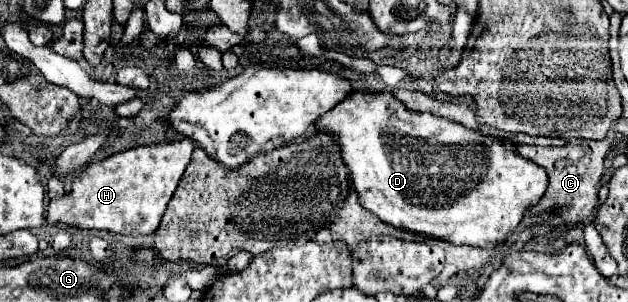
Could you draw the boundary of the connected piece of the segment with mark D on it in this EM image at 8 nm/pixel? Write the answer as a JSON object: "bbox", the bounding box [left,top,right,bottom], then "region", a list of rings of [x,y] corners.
{"bbox":[317,89,547,249],"region":[[[389,89],[353,91],[319,119],[317,129],[339,137],[343,161],[359,193],[359,201],[367,211],[397,229],[445,239],[453,245],[495,249],[517,229],[525,211],[537,205],[547,191],[547,171],[543,167],[505,149],[505,145],[491,135],[469,131],[459,123],[433,117],[431,113],[407,111]]]}

